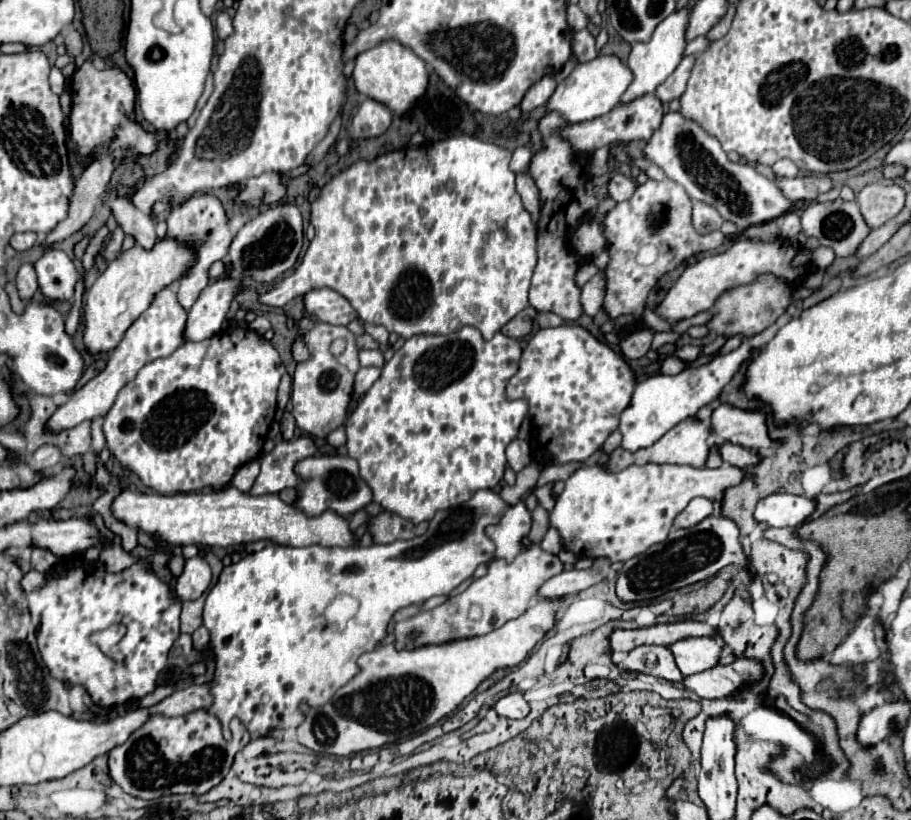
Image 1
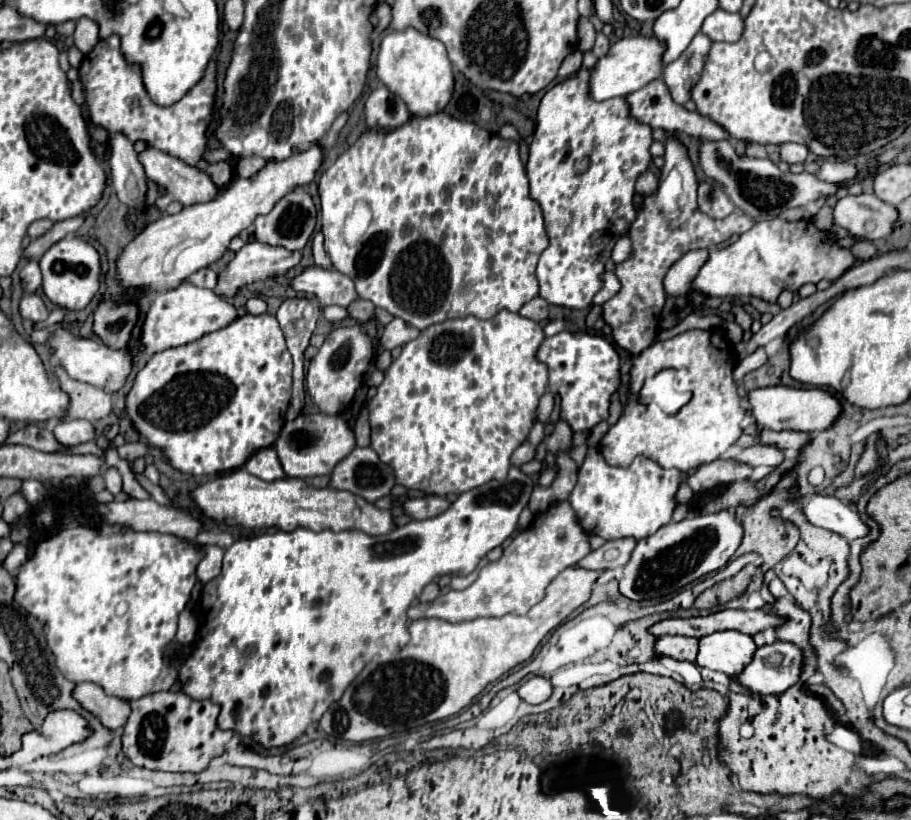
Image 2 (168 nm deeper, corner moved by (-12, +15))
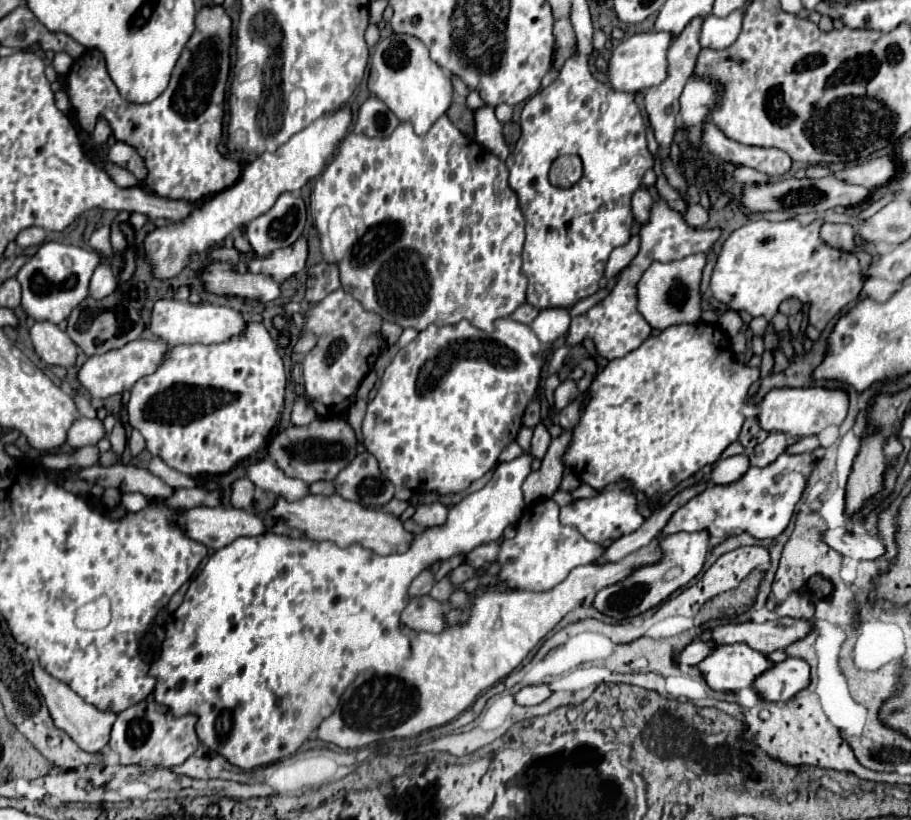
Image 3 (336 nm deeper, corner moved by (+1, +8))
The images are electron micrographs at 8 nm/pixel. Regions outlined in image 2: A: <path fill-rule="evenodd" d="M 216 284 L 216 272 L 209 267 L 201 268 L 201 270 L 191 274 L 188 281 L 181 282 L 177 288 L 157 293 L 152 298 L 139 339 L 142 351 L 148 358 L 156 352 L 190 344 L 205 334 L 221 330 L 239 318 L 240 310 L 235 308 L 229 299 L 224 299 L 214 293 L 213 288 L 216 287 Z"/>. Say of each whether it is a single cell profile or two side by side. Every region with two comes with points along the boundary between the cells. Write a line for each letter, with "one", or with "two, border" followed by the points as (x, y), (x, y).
A: two, border (188, 281), (200, 287), (212, 290)

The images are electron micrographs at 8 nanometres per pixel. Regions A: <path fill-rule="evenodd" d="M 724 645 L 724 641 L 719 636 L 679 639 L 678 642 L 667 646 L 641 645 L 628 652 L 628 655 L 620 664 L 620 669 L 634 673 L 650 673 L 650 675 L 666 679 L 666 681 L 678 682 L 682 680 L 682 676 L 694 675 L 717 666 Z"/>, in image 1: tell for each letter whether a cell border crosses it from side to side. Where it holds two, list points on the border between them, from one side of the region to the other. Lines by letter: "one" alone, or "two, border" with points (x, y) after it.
A: two, border (667, 646), (675, 665), (683, 675)

